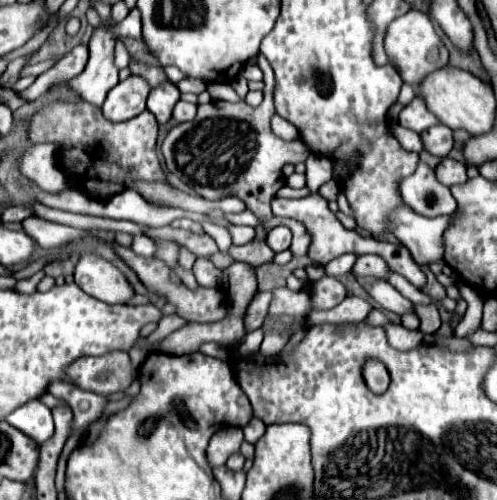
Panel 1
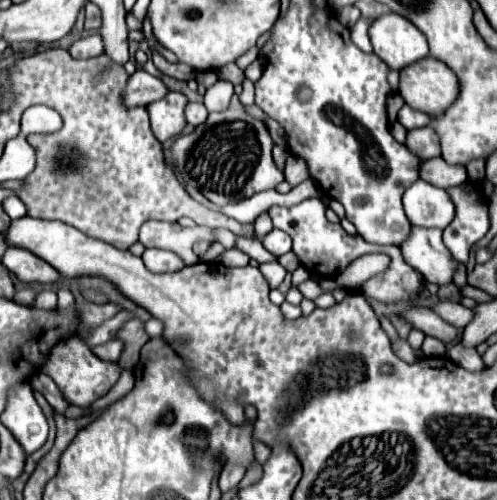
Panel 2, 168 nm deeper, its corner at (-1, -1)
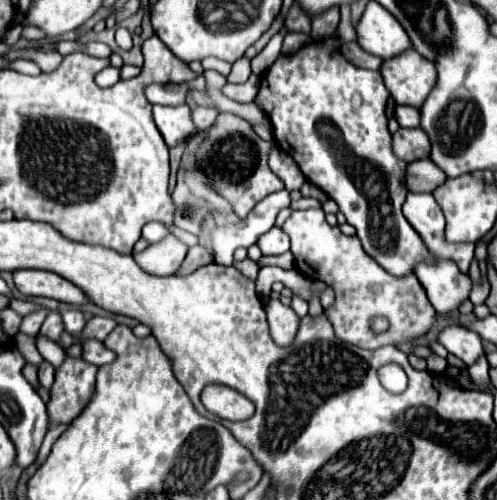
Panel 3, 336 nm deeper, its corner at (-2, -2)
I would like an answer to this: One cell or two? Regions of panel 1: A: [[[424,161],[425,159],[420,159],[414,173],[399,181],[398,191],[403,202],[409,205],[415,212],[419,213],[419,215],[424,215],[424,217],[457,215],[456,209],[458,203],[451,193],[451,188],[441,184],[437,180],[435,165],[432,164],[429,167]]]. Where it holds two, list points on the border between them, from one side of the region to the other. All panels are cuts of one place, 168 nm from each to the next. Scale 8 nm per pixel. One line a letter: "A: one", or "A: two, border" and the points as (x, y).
A: one

